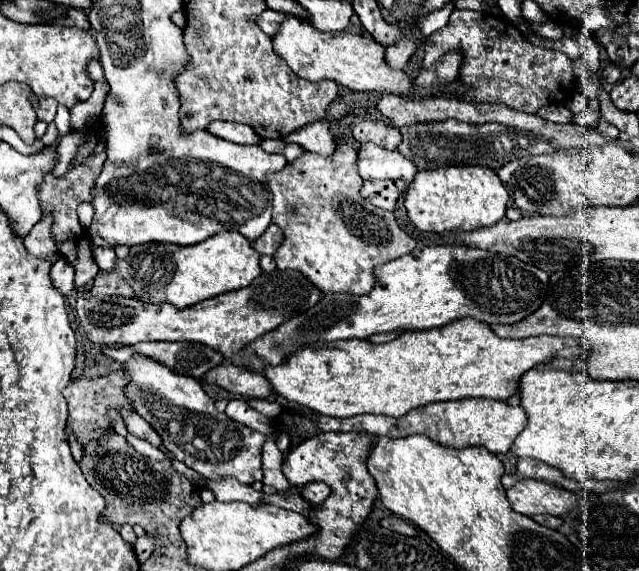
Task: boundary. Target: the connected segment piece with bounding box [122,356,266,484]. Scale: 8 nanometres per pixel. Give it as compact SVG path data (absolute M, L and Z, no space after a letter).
M134 356L122 366L122 370L126 370L132 378L126 386L126 396L130 398L134 410L148 424L152 424L156 432L160 432L164 448L172 458L214 480L236 478L240 484L262 480L262 444L266 436L236 420L230 420L224 412L218 412L198 380L180 376L142 356Z

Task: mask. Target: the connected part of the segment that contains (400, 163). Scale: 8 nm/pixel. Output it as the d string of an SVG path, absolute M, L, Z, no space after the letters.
M362 144L356 166L364 180L368 178L390 178L410 184L418 172L416 164L400 152L390 152L374 144Z

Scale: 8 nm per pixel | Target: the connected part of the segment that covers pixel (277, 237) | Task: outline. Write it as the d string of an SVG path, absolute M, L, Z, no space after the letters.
M270 224L266 234L262 236L262 240L258 238L254 242L254 248L260 252L260 254L274 254L278 250L278 246L284 242L284 232L282 228L278 228L276 224Z

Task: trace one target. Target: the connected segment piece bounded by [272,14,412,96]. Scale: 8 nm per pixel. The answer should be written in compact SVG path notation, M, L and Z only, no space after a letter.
M284 14L284 20L278 28L278 32L272 36L274 52L282 56L288 66L304 80L310 82L322 82L322 80L334 80L336 84L342 84L350 90L362 90L362 92L386 92L386 94L408 94L412 90L410 78L400 72L392 70L384 62L384 48L376 44L370 36L342 30L342 32L322 32L316 30L308 20Z

